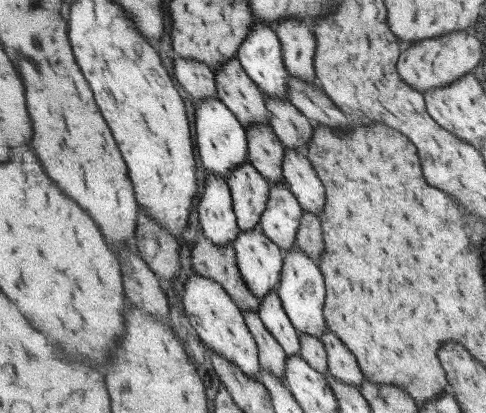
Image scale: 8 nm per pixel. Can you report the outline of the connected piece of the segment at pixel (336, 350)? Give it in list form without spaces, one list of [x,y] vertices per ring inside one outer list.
[[[329,329],[320,339],[327,351],[327,370],[330,374],[334,375],[336,380],[358,389],[366,380],[358,366],[356,356]]]

